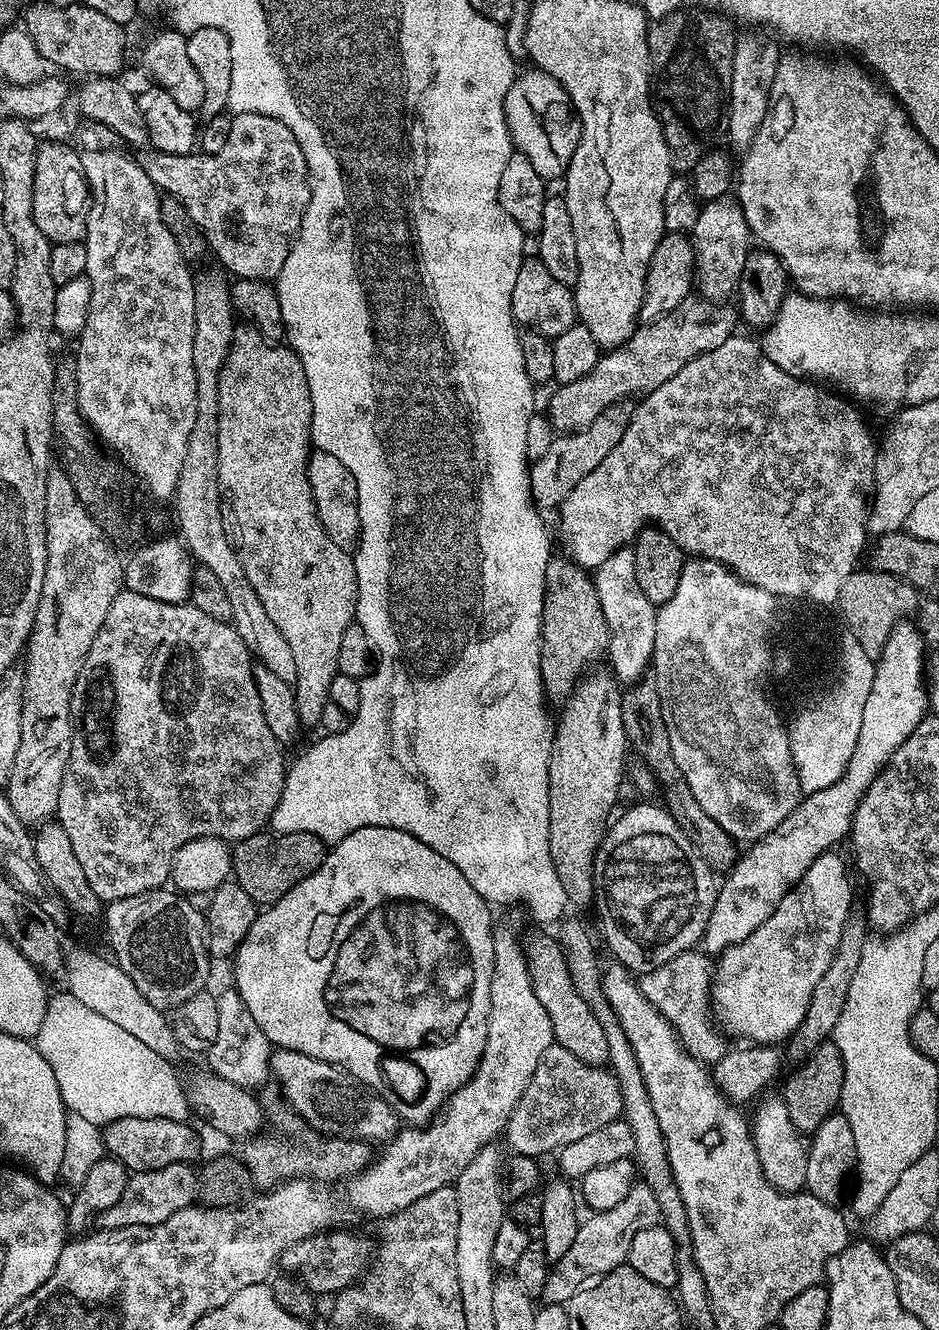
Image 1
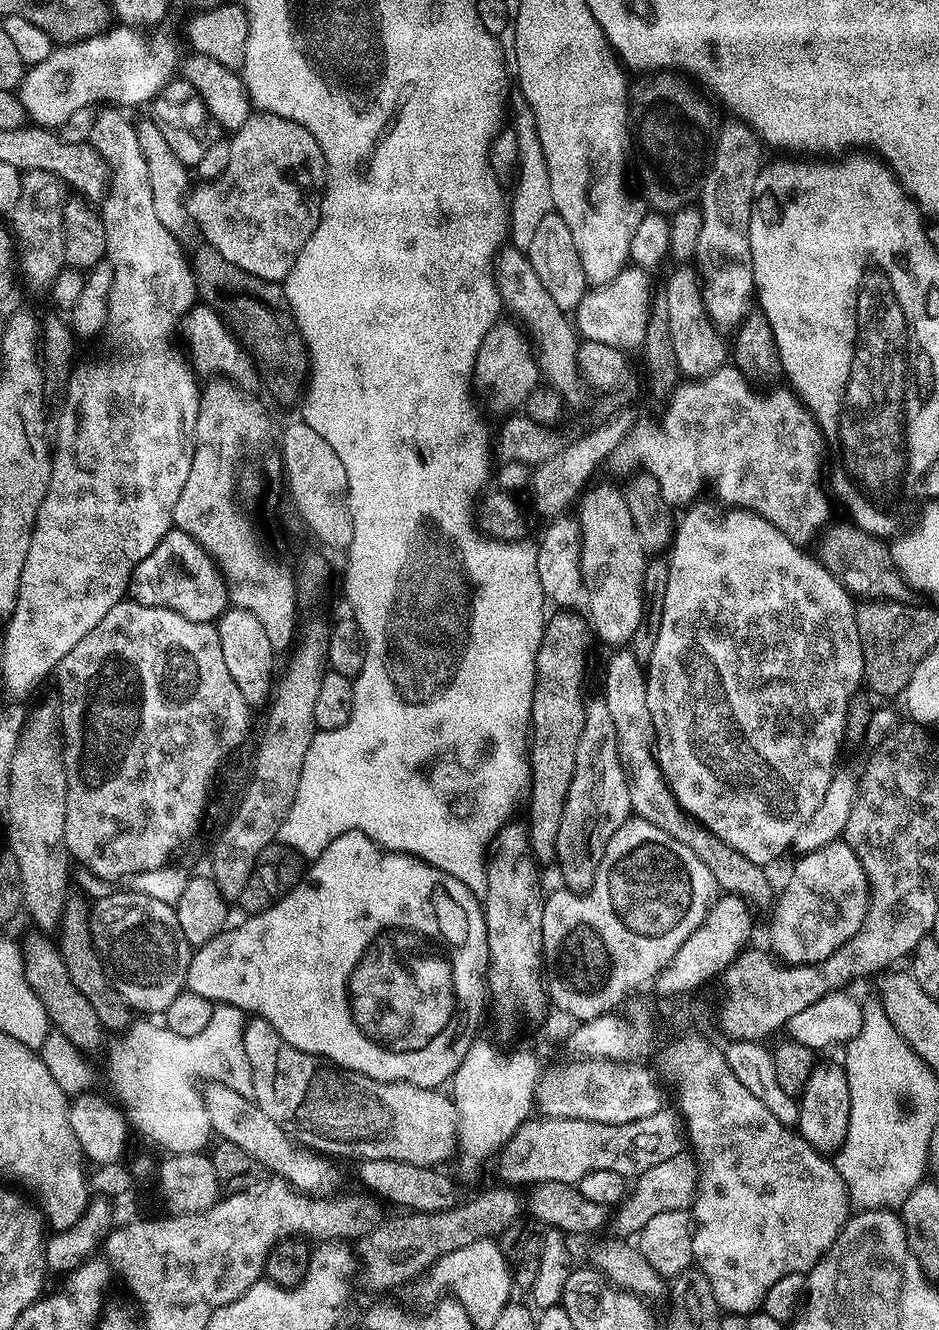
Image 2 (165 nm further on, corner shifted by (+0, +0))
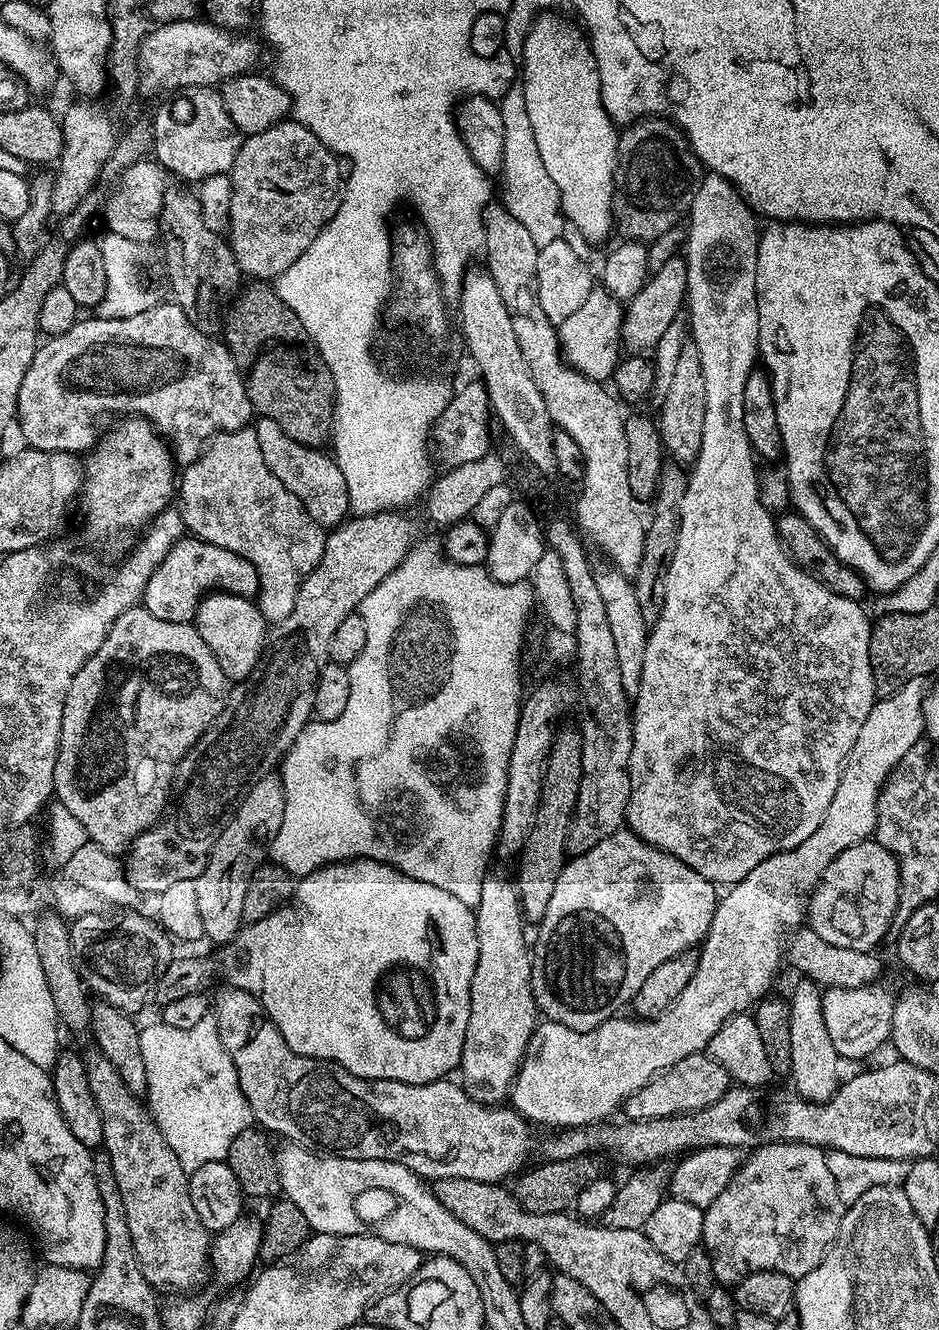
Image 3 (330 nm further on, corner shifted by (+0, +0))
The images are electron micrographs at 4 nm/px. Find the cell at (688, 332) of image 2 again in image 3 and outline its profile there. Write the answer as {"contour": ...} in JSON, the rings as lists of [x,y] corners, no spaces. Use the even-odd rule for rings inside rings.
{"contour":[[[681,343],[674,374],[670,374],[670,386],[662,389],[662,395],[664,401],[658,415],[660,443],[673,461],[683,466],[691,465],[702,446],[702,418],[706,418],[706,381],[702,379],[702,358],[695,344]]]}

